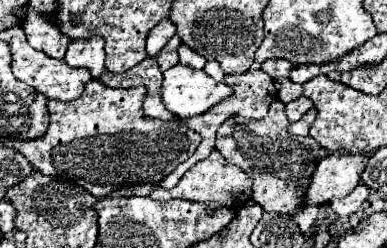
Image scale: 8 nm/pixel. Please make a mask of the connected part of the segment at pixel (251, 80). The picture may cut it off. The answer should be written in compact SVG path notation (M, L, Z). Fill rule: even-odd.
M249 69L245 75L241 75L241 79L239 79L237 83L233 83L233 77L229 77L229 75L225 77L225 81L229 81L229 85L231 85L231 89L233 89L233 93L231 93L229 97L225 97L223 101L219 101L217 105L213 105L209 111L205 111L205 113L201 113L201 115L183 119L183 123L185 123L189 129L197 131L203 139L201 139L201 145L197 147L197 153L195 153L193 157L189 157L189 161L185 161L185 165L179 165L169 177L165 177L165 181L159 183L161 187L175 187L177 181L179 181L179 177L181 177L189 167L193 167L193 163L197 163L197 161L209 157L209 153L215 149L215 133L217 133L219 125L221 125L227 117L231 117L231 115L241 115L241 117L249 117L249 119L261 119L261 117L267 115L271 103L277 99L277 91L275 91L273 79L271 79L267 73L263 73L261 69Z

